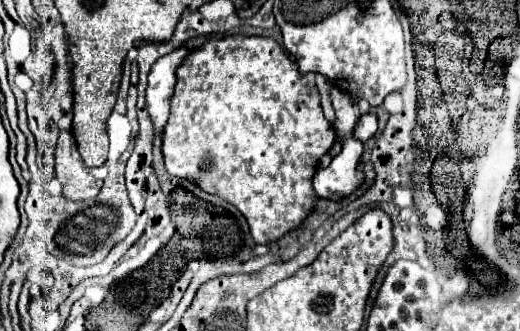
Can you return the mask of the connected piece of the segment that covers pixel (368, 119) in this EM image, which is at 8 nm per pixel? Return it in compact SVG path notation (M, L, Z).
M362 114L362 118L360 118L360 122L358 122L358 128L354 130L354 136L358 136L358 140L368 140L368 138L372 138L374 136L374 132L378 130L378 120L376 120L376 116L374 114Z

